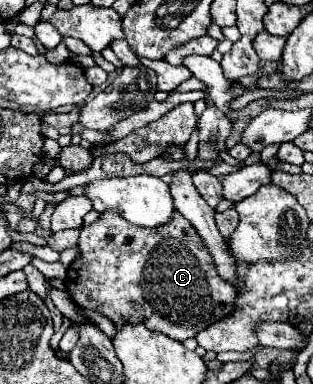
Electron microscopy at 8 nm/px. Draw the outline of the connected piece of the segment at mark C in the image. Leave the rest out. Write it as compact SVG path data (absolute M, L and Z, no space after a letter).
M103 212L95 224L83 226L77 246L81 248L81 256L67 268L65 288L77 306L107 316L117 330L127 324L145 324L153 332L161 332L183 342L235 312L235 286L219 280L203 240L199 240L191 222L179 212L175 212L175 220L171 220L171 224L163 224L159 228L135 228L133 224L127 224L119 212Z

